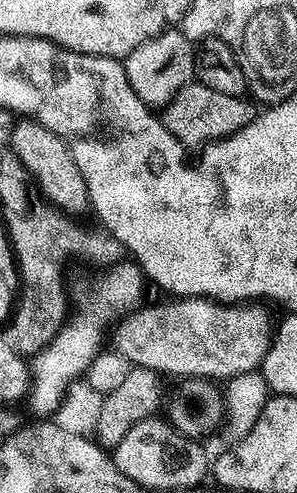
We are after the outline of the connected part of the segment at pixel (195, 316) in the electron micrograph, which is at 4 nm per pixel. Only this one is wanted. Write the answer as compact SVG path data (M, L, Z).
M175 297L166 301L170 302L158 302L155 306L144 307L143 310L135 309L123 317L113 331L113 345L130 361L131 367L154 370L159 376L175 374L178 380L187 378L228 380L232 376L240 376L244 372L252 372L261 367L276 329L275 323L273 321L270 323L269 312L262 307L265 305L227 304L215 302L213 298Z

